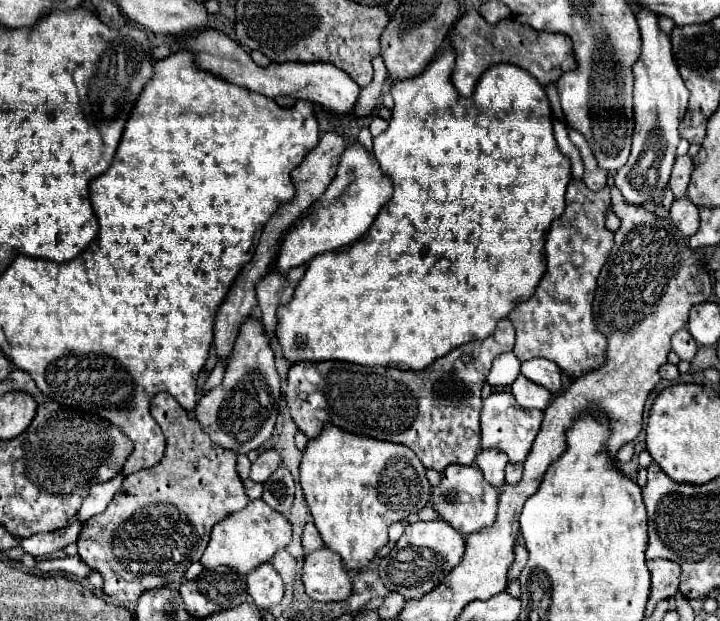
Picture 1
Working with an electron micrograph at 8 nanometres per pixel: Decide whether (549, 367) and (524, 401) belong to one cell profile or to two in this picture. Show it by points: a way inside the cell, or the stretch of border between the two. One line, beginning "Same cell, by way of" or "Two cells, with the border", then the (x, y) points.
Two cells, with the border (520, 374), (523, 374), (527, 379), (537, 383), (542, 388), (547, 389), (553, 395)

